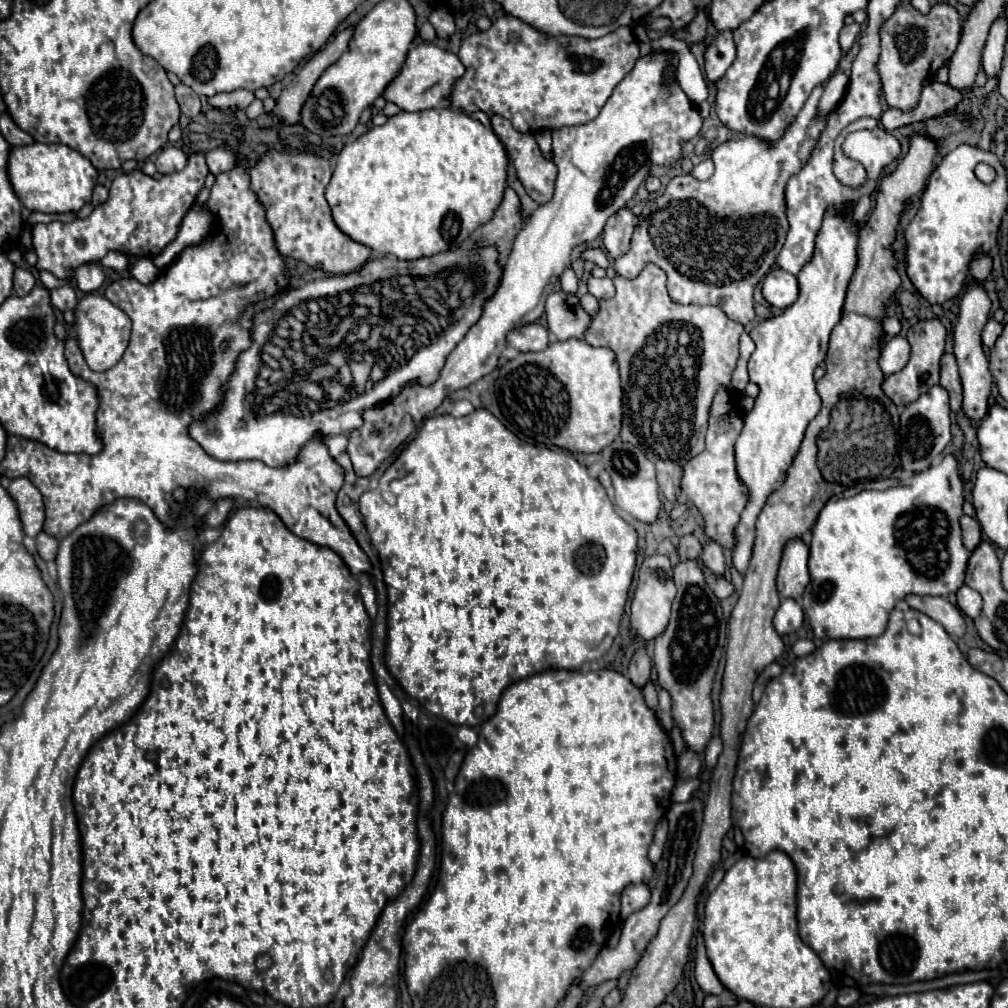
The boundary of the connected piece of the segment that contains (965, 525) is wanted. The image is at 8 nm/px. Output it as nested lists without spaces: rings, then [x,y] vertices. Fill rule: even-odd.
[[[962,516],[960,524],[962,524],[962,540],[964,540],[966,548],[972,552],[982,542],[980,524],[976,518],[970,518],[970,516]]]

